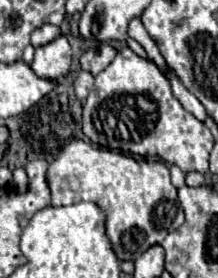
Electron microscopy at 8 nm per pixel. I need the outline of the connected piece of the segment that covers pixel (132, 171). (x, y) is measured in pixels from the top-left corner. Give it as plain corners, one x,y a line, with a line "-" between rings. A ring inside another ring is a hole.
85,141
68,143
62,153
48,165
48,187
52,193
50,205
70,205
78,201
92,201
96,203
106,215
106,233
112,243
112,249
120,261
134,261
140,253
144,253
154,243
162,243
170,229
178,229
184,223
184,211
178,203
176,187
170,183
170,171
164,163
158,161
136,161
134,157
126,157
122,153
114,153
106,147
100,147

